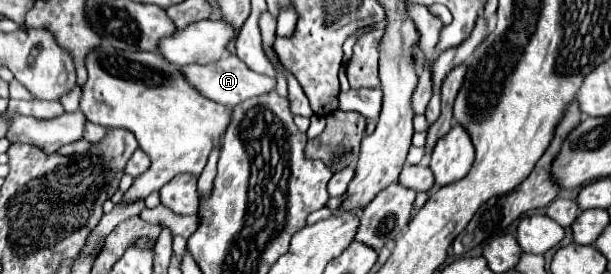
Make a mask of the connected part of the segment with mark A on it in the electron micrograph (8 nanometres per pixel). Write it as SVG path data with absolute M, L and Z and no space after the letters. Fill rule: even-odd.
M228 55L216 63L208 63L208 65L186 65L186 67L182 67L182 73L186 75L188 83L192 87L196 87L204 97L218 101L222 105L230 105L230 107L238 105L240 101L246 101L246 99L252 99L252 97L258 97L258 95L264 95L264 93L270 93L272 89L276 89L274 77L248 69L248 65L244 65L236 55Z

